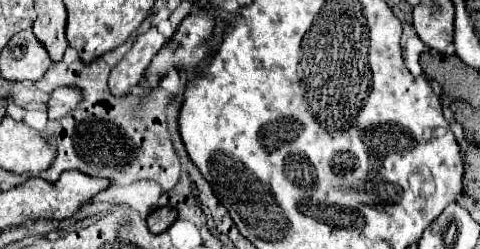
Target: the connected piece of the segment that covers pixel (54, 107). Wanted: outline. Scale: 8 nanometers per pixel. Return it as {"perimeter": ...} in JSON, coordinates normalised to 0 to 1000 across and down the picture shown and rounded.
{"perimeter":[[[123,349],[123,357],[115,357],[106,373],[102,414],[98,414],[102,478],[110,478],[110,486],[131,478],[165,414],[169,414],[169,357],[165,349]]]}

